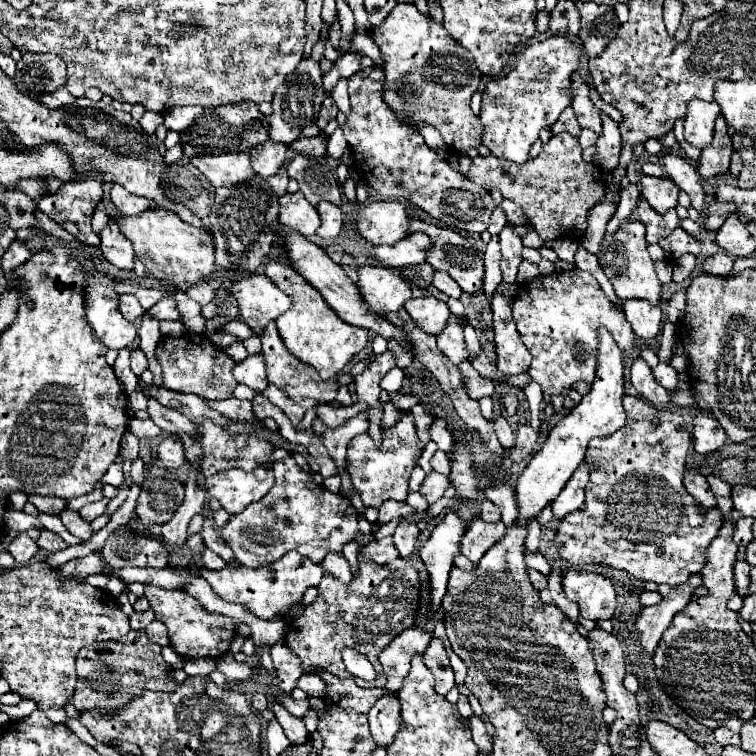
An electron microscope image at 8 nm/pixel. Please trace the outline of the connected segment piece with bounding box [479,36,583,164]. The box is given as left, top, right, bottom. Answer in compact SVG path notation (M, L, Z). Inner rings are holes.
M553 36L543 42L535 42L527 46L523 52L517 54L515 66L503 76L503 78L493 78L485 90L483 90L483 102L481 102L481 122L485 126L483 130L483 144L491 150L493 156L505 158L517 164L523 164L527 160L531 144L539 138L539 130L543 126L549 126L553 120L559 118L559 114L569 106L571 102L571 72L579 68L579 60L583 56L581 44L571 42L569 38Z

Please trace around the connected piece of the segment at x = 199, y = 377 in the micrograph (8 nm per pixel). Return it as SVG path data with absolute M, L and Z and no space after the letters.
M187 332L187 336L183 336L183 338L161 338L157 344L157 358L163 366L163 386L165 388L175 390L175 392L191 392L205 400L227 400L233 396L237 382L233 382L231 370L233 370L235 362L219 346L215 346L207 336Z

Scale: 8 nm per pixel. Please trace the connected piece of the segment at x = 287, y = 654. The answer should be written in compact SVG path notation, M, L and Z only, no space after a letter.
M279 640L277 644L271 646L271 658L273 658L273 666L277 670L277 678L279 678L279 688L283 692L291 692L299 680L299 676L303 674L301 668L301 660L299 656L295 656L287 644L283 640Z

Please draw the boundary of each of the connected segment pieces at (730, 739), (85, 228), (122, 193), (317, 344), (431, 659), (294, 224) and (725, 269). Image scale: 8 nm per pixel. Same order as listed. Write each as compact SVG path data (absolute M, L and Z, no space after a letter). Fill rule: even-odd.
M717 728L715 732L715 740L717 740L717 744L721 744L721 746L737 746L741 740L739 740L739 734L735 734L735 732L731 732L729 728Z
M85 178L85 182L67 182L55 194L43 196L37 206L57 224L61 224L79 242L99 246L99 236L91 230L91 216L101 202L103 184Z
M113 184L113 188L111 188L111 202L125 216L137 216L137 214L149 210L149 200L129 194L123 186L117 186L117 184Z
M273 260L265 266L265 276L271 282L275 282L293 302L289 312L281 314L275 320L279 336L283 338L287 350L291 350L291 354L297 356L301 362L315 366L323 380L329 380L343 372L347 362L367 346L369 332L365 328L357 328L343 322L335 314L335 310L329 304L325 304L325 298L321 298L321 294L313 290L313 286L309 286L309 282L305 282L305 278L297 274L297 270L293 270L293 266Z
M431 638L423 658L425 658L425 666L433 672L435 680L437 680L437 684L435 684L437 694L447 696L449 690L455 686L455 680L453 680L453 670L449 666L449 656L443 648L443 642L439 638Z
M301 190L287 192L279 198L279 222L283 226L289 226L293 232L299 232L303 236L311 236L319 228L319 214L313 204L305 200Z
M719 252L715 256L709 256L705 262L703 262L703 270L705 274L711 274L711 276L727 276L733 268L733 258Z

